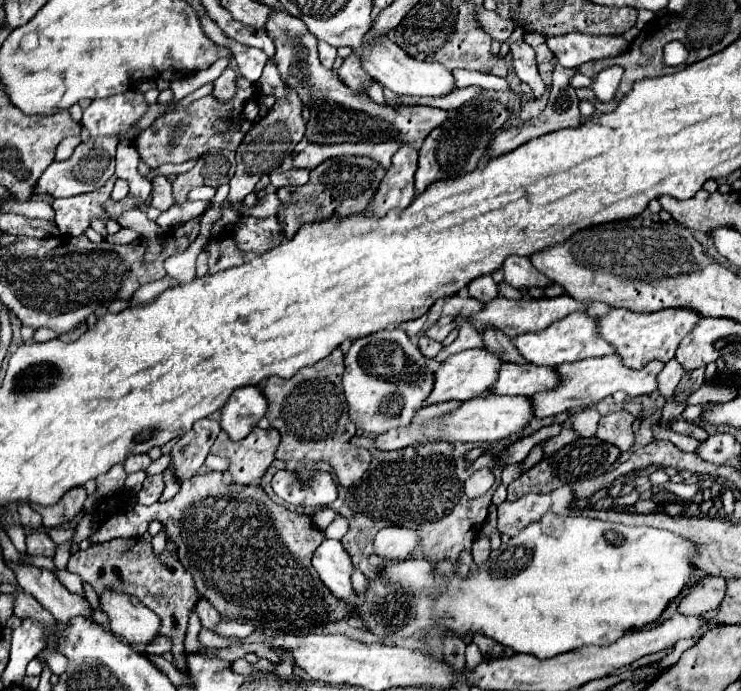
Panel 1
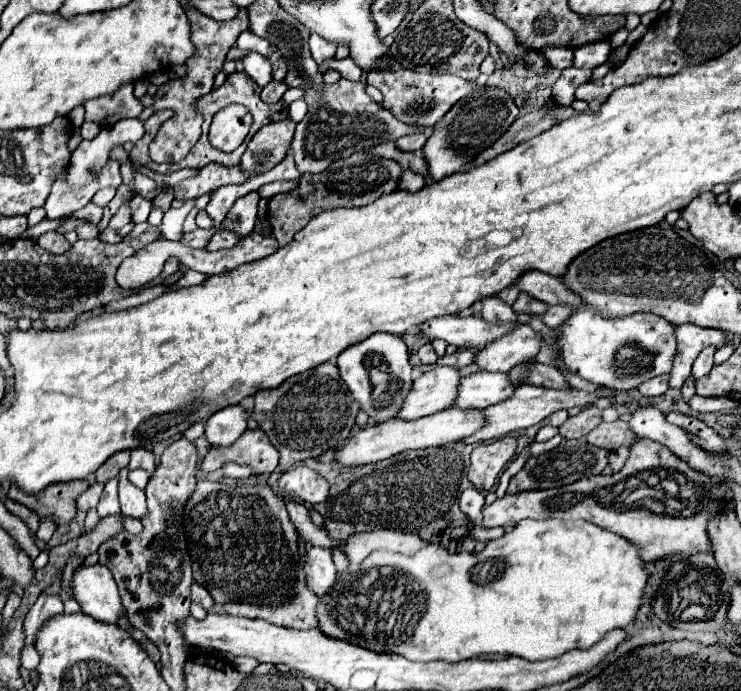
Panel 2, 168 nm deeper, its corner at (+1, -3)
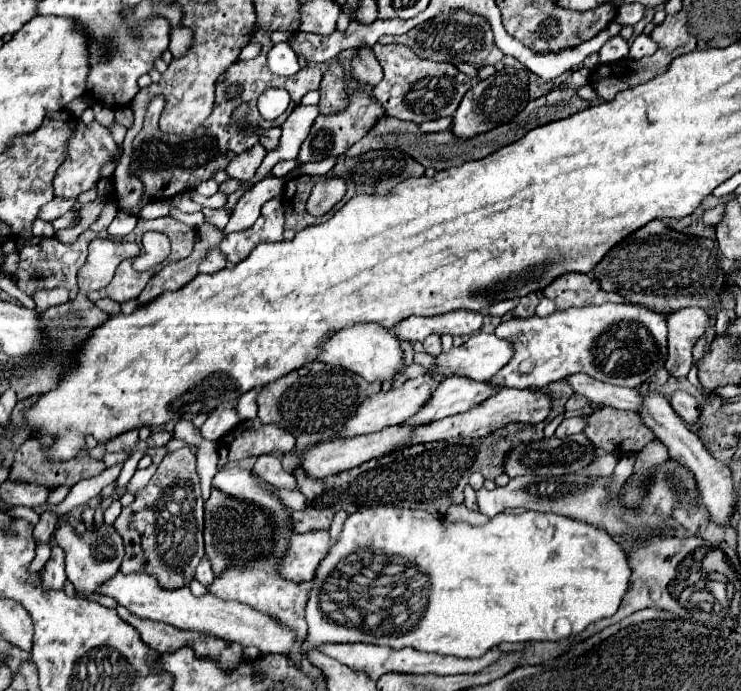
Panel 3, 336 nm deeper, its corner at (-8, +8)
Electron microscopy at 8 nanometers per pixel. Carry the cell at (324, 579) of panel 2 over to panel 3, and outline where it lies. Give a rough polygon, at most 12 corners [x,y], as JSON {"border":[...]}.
{"border":[[329,531],[291,537],[281,575],[313,581],[331,549]]}

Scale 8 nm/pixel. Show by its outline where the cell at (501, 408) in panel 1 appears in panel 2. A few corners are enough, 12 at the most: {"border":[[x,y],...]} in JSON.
{"border":[[456,408],[362,428],[336,450],[348,468],[442,446],[484,426]]}

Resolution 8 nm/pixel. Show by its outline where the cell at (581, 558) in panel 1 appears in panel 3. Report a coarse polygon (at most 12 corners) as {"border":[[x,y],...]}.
{"border":[[363,509],[305,643],[473,659],[617,613],[627,553],[557,513]]}

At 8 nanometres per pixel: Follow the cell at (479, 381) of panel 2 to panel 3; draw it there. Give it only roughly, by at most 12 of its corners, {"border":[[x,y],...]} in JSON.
{"border":[[445,377],[429,405],[405,421],[425,425],[477,407],[501,385]]}

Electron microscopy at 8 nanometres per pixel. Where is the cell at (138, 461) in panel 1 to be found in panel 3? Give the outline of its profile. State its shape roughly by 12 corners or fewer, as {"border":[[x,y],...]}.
{"border":[[157,431],[147,439],[149,449],[163,447],[173,435]]}

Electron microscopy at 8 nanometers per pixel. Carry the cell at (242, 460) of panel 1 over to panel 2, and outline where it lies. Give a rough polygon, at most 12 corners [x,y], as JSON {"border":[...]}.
{"border":[[246,430],[232,446],[212,446],[202,470],[226,462],[250,466],[254,474],[272,474],[280,454],[268,436]]}

